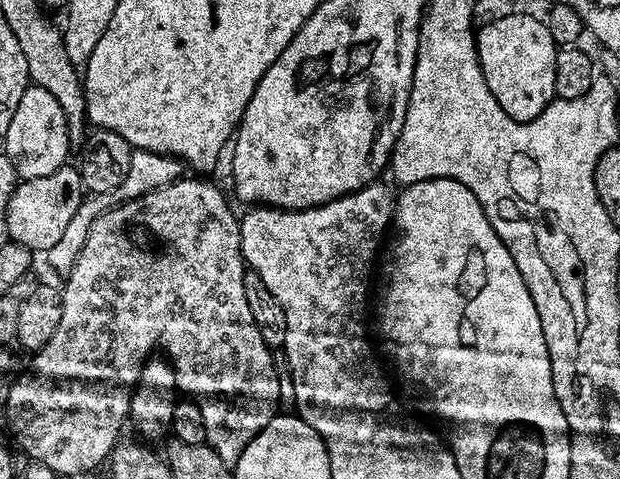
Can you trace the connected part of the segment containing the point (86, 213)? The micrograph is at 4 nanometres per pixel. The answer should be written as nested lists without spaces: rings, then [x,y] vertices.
[[[143,148],[132,151],[132,162],[128,162],[128,174],[124,174],[124,182],[120,182],[120,186],[116,186],[116,190],[100,192],[83,199],[78,212],[72,215],[70,223],[65,227],[64,234],[61,235],[56,246],[52,246],[51,249],[44,252],[44,258],[59,272],[59,277],[69,276],[72,266],[76,266],[76,260],[80,258],[80,250],[84,250],[84,242],[88,242],[89,228],[100,213],[105,212],[108,208],[115,208],[126,200],[135,200],[144,194],[155,192],[172,182],[183,179],[182,168],[184,169],[183,161],[177,160],[174,156],[149,152]]]

